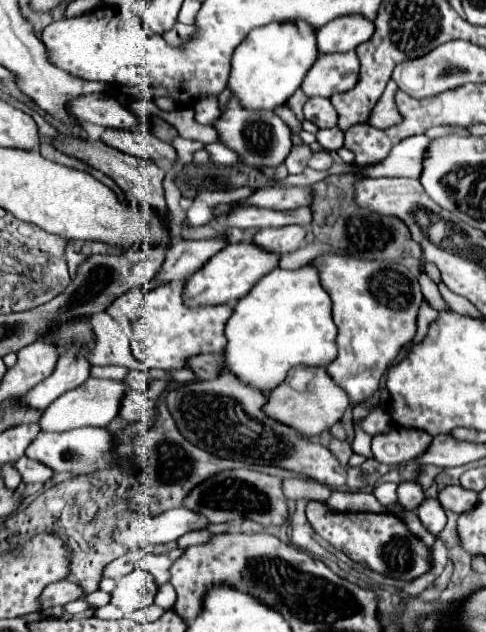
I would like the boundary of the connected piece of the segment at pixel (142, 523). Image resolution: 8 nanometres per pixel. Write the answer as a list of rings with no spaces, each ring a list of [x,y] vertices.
[[[174,508],[160,516],[154,516],[152,520],[134,520],[120,536],[118,540],[128,546],[130,550],[138,548],[142,542],[150,544],[166,544],[172,540],[178,540],[182,534],[192,530],[208,528],[210,520],[206,520],[200,514],[194,514],[188,508]]]

